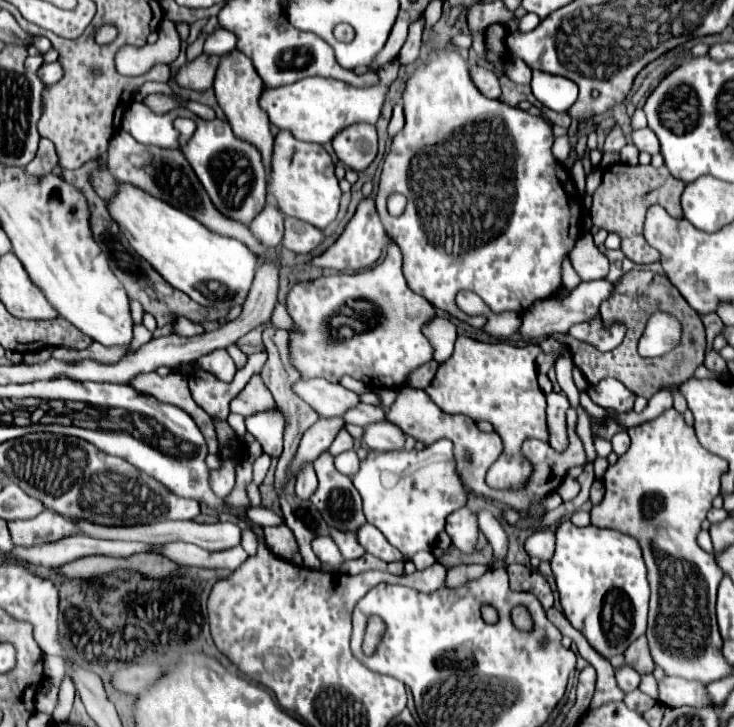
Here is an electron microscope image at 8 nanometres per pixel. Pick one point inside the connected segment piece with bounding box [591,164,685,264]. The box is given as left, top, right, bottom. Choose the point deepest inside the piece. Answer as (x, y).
(619, 204)

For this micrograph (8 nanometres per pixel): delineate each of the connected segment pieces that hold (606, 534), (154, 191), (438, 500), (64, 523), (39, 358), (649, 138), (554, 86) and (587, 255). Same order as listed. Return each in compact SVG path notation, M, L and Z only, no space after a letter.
M563 520L557 528L557 550L551 560L551 570L559 590L559 602L565 618L589 640L589 644L603 656L613 658L623 654L625 648L645 634L647 608L649 608L649 582L645 578L645 562L639 542L617 530L585 526L577 528L569 520Z
M119 130L117 134L113 134L113 138L109 142L107 166L119 182L129 182L133 186L143 188L151 196L157 196L157 198L169 202L171 206L187 212L197 222L201 222L203 226L213 230L215 234L223 234L227 238L237 238L255 256L261 254L263 246L257 242L257 238L253 238L253 232L249 230L249 226L245 226L243 222L237 222L233 218L227 218L225 214L215 210L209 194L203 190L199 178L195 176L193 168L189 166L189 162L183 158L183 154L179 150L161 150L155 146L143 146L143 144L135 142L135 138L131 134L127 134L125 130Z
M439 440L423 450L399 450L399 452L371 452L365 462L361 462L359 472L353 476L353 484L363 498L363 514L369 524L377 526L383 536L399 548L405 558L411 558L419 550L433 550L435 538L445 530L445 518L465 506L467 490L461 484L455 460L453 460L453 444L449 440Z
M43 510L39 516L31 520L13 520L9 522L11 542L17 546L35 546L41 542L55 542L65 536L77 534L73 522L63 518L53 510Z
M43 348L39 352L27 352L27 354L23 354L23 362L25 364L41 364L41 362L47 362L51 358L51 352L53 352L53 348Z
M643 128L643 130L635 130L633 132L633 144L641 150L641 152L649 152L649 154L659 154L661 146L657 136L653 134L651 128Z
M535 70L531 88L533 88L535 98L543 106L555 112L567 112L577 100L577 84L563 76L553 76L553 74Z
M585 230L581 232L581 238L577 238L577 246L569 252L569 260L581 280L601 280L609 272L609 260L593 244L593 236Z

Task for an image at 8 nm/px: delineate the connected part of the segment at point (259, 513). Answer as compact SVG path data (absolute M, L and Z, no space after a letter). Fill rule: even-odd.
M251 508L249 510L249 518L253 520L253 522L257 522L257 524L261 524L261 526L279 526L279 524L283 524L283 518L281 518L281 514L277 514L277 512L273 512L273 510L269 510L269 508Z

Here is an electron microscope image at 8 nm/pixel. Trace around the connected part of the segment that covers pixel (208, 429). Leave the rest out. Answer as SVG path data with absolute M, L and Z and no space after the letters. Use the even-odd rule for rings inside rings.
M155 372L137 374L137 378L133 378L133 382L129 382L129 386L133 386L141 394L149 394L149 396L157 398L159 402L173 404L173 406L185 410L195 420L199 430L203 432L209 452L217 454L217 434L213 428L211 416L195 404L195 400L191 398L189 386L187 386L187 378L183 374L169 374L169 376L159 376Z

